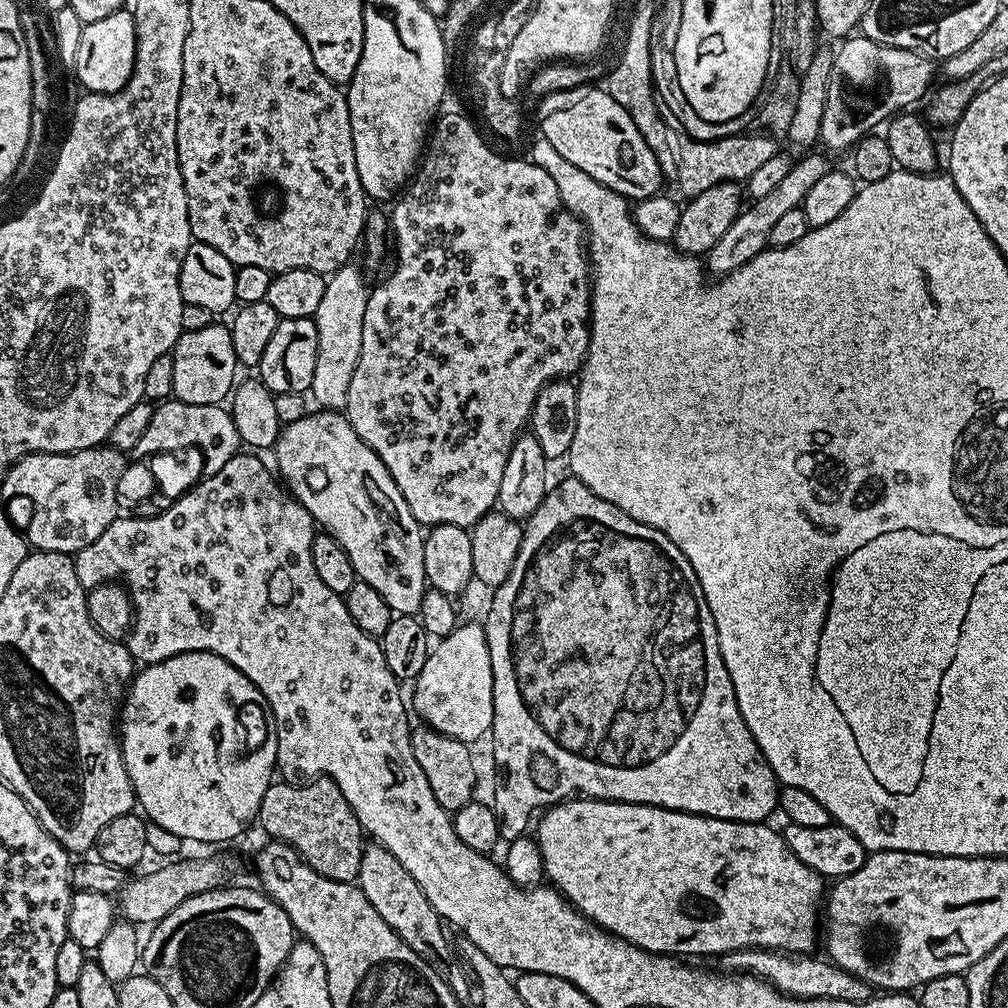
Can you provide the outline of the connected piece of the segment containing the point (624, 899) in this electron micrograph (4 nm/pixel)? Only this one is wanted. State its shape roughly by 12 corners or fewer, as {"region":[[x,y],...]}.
{"region":[[573,798],[583,916],[677,958],[812,954],[825,881],[767,823]]}

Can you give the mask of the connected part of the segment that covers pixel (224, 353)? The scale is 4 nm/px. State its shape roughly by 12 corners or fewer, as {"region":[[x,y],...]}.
{"region":[[231,327],[183,331],[172,396],[220,404],[238,380]]}

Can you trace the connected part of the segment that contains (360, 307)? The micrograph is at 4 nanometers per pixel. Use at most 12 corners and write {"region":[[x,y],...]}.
{"region":[[349,262],[314,317],[310,396],[343,410],[362,350],[370,288]]}

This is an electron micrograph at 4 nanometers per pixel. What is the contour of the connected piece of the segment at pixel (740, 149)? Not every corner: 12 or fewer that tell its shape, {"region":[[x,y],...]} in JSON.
{"region":[[771,135],[675,141],[684,198],[747,182],[778,154]]}

